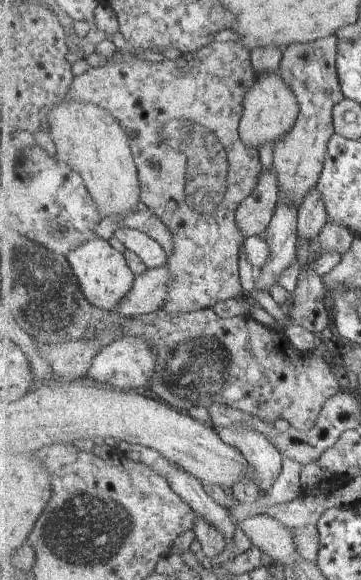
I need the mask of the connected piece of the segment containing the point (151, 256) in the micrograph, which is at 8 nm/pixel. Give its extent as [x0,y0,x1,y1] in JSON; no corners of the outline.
[114,225,168,270]

